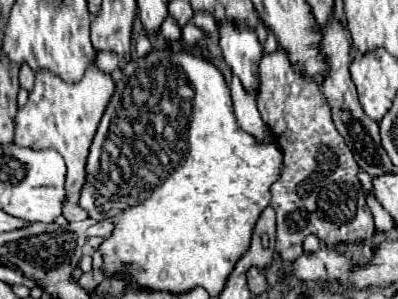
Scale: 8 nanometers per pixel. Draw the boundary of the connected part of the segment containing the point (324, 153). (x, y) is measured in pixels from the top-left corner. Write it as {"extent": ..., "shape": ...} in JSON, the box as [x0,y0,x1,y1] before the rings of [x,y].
{"extent":[257,49,375,261],"shape":[[[277,49],[271,55],[263,55],[259,63],[261,73],[261,85],[257,95],[257,109],[263,117],[263,123],[271,129],[275,143],[279,145],[283,153],[283,171],[281,177],[271,185],[271,207],[277,213],[277,253],[283,257],[283,261],[295,261],[301,255],[301,243],[307,235],[319,237],[327,247],[335,245],[351,245],[351,243],[363,243],[375,233],[371,211],[365,203],[365,191],[357,179],[359,167],[353,159],[353,153],[345,145],[343,137],[333,125],[331,119],[331,107],[321,93],[319,85],[313,79],[305,79],[303,75],[297,75],[285,55],[285,51]]]}

